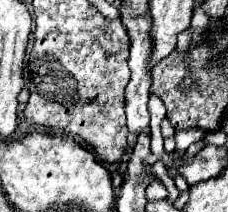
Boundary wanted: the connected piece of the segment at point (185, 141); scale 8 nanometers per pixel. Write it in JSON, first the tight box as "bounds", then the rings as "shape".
{"bounds":[174,127,206,151],"shape":[[[193,127],[188,130],[176,130],[174,139],[176,142],[176,151],[185,151],[191,144],[200,141],[206,131],[198,128]]]}

